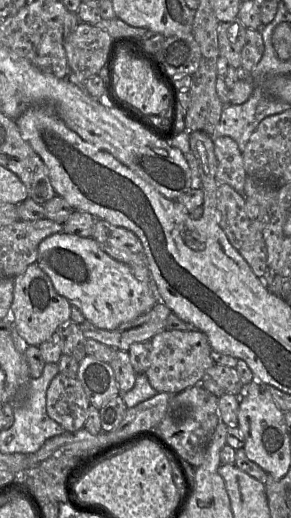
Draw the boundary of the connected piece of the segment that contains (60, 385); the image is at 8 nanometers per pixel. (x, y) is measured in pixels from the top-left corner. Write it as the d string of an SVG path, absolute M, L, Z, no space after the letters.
M58 373L50 382L46 398L47 414L66 432L85 427L90 404L77 377Z

